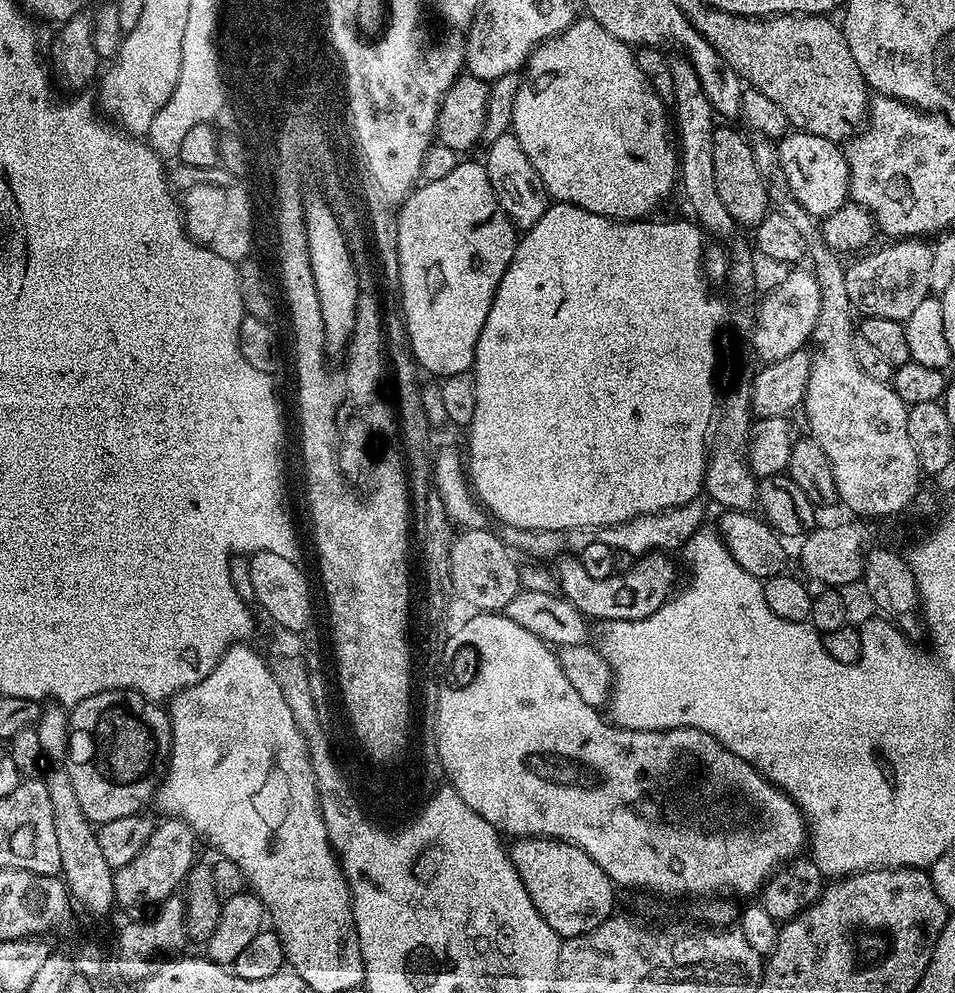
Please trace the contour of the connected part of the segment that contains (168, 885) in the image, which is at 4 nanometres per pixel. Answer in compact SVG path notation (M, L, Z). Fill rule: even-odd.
M167 817L157 823L150 841L142 848L141 854L133 862L115 869L115 903L129 912L129 917L139 917L146 908L157 907L169 897L175 895L183 885L192 865L196 862L194 848L198 838L193 829L180 817ZM140 912L140 913L139 913Z

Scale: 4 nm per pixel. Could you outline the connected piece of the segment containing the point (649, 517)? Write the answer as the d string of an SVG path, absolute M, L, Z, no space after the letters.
M694 499L689 504L683 504L677 508L668 508L664 512L646 514L621 524L615 524L609 528L598 528L592 531L586 528L574 528L566 533L555 532L554 530L534 530L531 532L521 528L505 527L503 529L504 532L502 532L502 539L509 548L517 553L525 552L526 555L533 556L536 559L533 561L536 562L548 562L544 560L555 561L558 554L563 553L565 549L569 553L578 554L590 542L602 542L606 546L613 548L615 552L626 550L626 554L637 558L646 555L648 552L671 553L673 551L672 548L676 548L676 550L683 549L685 542L694 533L699 532L705 523L704 508L700 503L699 499Z

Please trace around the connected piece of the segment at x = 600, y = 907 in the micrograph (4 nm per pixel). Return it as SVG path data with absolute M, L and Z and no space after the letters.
M526 836L511 845L512 865L526 886L526 894L534 902L538 914L562 938L581 936L597 928L603 920L613 915L612 879L582 850L562 840L550 840L543 836Z

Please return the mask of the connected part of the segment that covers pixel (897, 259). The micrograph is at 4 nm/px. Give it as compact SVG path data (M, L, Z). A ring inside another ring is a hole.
M904 238L878 248L853 259L856 261L845 267L846 294L850 294L850 302L857 313L903 322L930 296L932 244L920 238Z

